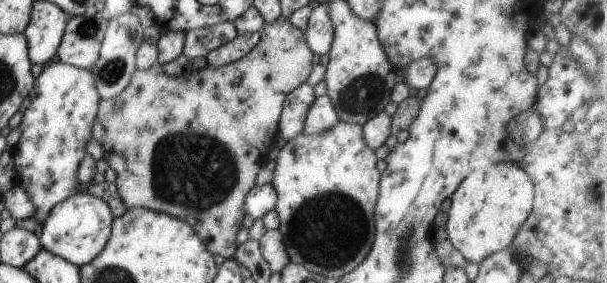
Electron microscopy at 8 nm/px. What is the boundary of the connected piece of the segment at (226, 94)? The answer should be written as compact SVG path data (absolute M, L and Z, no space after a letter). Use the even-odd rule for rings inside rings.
M282 16L277 17L273 23L265 23L259 33L260 37L257 44L247 55L234 63L217 68L205 65L202 69L196 70L186 67L181 75L169 77L163 73L160 65L156 62L151 67L147 67L147 69L135 69L131 75L129 84L119 95L115 95L111 99L101 100L98 103L96 119L104 130L102 142L99 143L103 151L102 159L115 172L116 179L114 185L116 186L121 202L125 205L125 209L142 208L183 220L203 241L207 252L211 256L220 255L223 258L232 258L233 253L236 251L236 234L244 218L243 201L245 195L247 195L247 191L256 185L254 180L257 172L268 161L268 153L276 141L277 125L285 95L288 95L295 87L302 85L307 80L308 74L311 73L312 69L311 59L313 59L313 53L307 47L307 43L305 43L304 31L293 27L288 19L284 19ZM116 102L121 102L121 104L119 108L114 109Z

